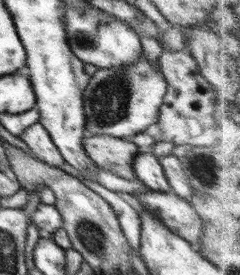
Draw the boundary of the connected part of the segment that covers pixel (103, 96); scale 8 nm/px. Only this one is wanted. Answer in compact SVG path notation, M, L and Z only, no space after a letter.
M143 52L137 63L129 67L100 68L85 88L86 129L91 135L104 134L131 140L134 134L144 132L158 121L159 108L166 91L167 79L159 69L149 64Z

